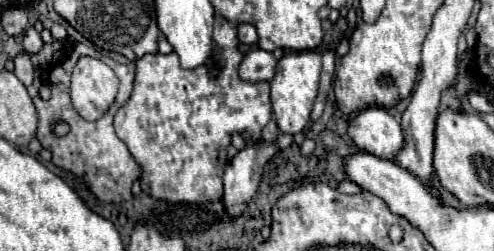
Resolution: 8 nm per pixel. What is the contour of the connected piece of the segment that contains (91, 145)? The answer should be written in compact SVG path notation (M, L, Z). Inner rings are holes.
M76 43L72 47L72 51L68 53L68 57L54 65L48 73L48 81L50 81L50 89L52 89L52 97L50 101L34 101L36 105L36 111L38 111L38 141L42 143L44 149L48 149L52 153L52 163L78 175L80 179L86 181L86 185L90 187L90 191L100 199L100 201L106 201L106 203L120 203L120 201L126 201L132 197L130 193L130 187L132 187L132 181L134 179L140 179L142 171L140 171L140 165L134 161L134 157L130 155L128 147L124 145L124 141L120 141L114 133L114 127L112 127L112 121L114 121L114 115L116 115L116 109L120 109L120 105L124 105L124 101L128 101L130 93L132 93L132 83L134 83L134 63L126 63L126 65L120 65L116 63L114 59L110 57L104 57L100 55L98 51L82 45L82 43ZM80 55L90 55L90 57L96 57L96 59L102 59L106 65L112 67L112 71L116 73L116 77L120 79L120 89L118 89L118 95L114 99L114 103L110 105L108 113L100 119L100 121L86 121L82 119L74 109L72 109L72 103L70 103L70 73L78 61ZM62 119L70 125L70 133L64 135L64 137L56 137L52 133L52 125Z

